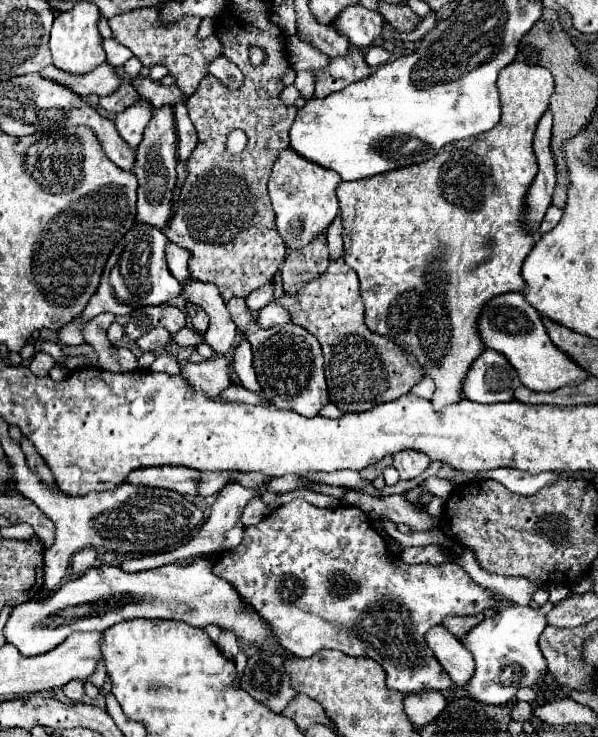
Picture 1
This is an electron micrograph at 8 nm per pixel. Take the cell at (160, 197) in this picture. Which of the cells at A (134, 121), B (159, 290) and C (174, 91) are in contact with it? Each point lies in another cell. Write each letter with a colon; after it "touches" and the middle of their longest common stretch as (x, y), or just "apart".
A: touches (145, 127)
B: touches (150, 224)
C: touches (162, 106)

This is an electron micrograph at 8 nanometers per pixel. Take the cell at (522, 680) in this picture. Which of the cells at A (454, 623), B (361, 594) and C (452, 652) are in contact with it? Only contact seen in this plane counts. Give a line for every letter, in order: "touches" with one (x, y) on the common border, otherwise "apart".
A: touches (478, 623)
B: touches (504, 608)
C: touches (473, 660)

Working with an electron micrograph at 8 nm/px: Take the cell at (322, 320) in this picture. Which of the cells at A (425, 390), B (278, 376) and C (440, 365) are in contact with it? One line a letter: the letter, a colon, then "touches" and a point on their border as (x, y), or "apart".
A: touches (415, 385)
B: touches (322, 353)
C: touches (366, 324)

